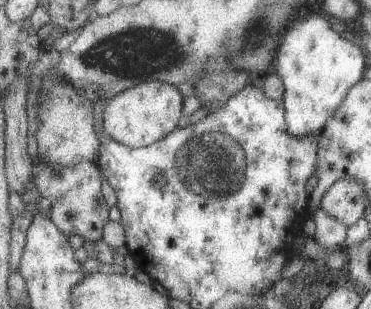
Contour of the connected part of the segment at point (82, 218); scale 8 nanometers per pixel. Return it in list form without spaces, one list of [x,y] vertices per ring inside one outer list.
[[[80,162],[76,166],[43,164],[36,168],[32,187],[38,190],[38,210],[46,212],[50,220],[66,236],[78,234],[84,240],[98,242],[102,238],[104,225],[109,221],[109,206],[102,194],[100,169],[92,162]]]

